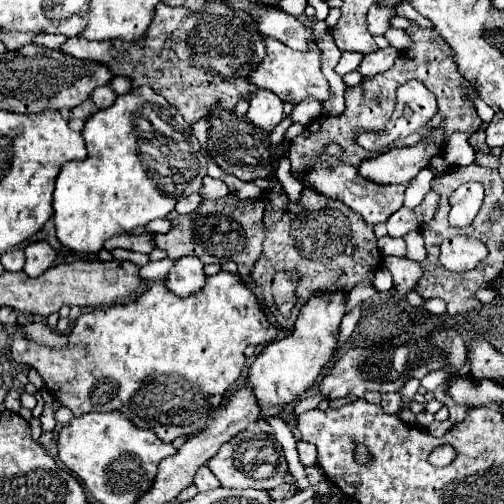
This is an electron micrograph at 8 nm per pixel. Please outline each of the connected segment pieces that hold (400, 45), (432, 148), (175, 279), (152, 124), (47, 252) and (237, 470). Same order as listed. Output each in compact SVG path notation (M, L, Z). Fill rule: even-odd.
M390 28L388 30L388 42L390 42L390 46L394 46L398 50L406 50L410 46L410 36L408 36L406 30Z
M434 130L430 138L422 140L416 146L392 148L376 158L364 160L358 168L358 174L374 184L410 184L410 180L428 166L428 160L442 152L442 132Z
M180 258L176 260L176 266L170 270L170 276L166 280L168 290L172 290L176 296L190 296L204 288L206 282L204 264L198 258Z
M150 86L134 88L134 90L118 96L116 102L110 108L104 108L104 110L98 110L96 114L92 114L86 120L82 136L86 140L88 158L82 160L82 162L66 162L62 166L58 178L56 178L56 190L54 190L54 216L52 216L52 220L54 220L54 226L56 226L56 238L58 238L58 242L62 246L70 248L72 252L78 252L78 254L84 254L84 256L96 256L104 248L104 242L108 238L120 236L120 234L128 234L130 230L134 230L138 226L146 226L154 218L166 218L182 198L186 198L186 196L190 196L194 192L200 192L200 188L202 188L202 178L206 176L206 158L202 154L200 142L192 134L192 126L184 120L184 116L180 112L176 112L176 108L172 104L168 104L168 100L162 94L158 94L156 90L152 92Z
M32 242L24 248L24 252L26 252L24 272L32 278L40 276L56 260L56 250L48 242Z
M244 430L218 450L208 462L208 468L214 472L214 476L220 480L224 488L260 488L270 490L284 482L288 476L288 464L284 458L284 450L280 442L274 438L274 434L266 432L250 432Z

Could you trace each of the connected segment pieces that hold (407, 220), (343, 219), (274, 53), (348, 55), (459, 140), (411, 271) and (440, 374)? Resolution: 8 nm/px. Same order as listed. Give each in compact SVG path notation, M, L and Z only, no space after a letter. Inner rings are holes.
M402 206L398 212L394 212L390 218L388 218L388 234L398 238L398 236L404 236L408 234L410 230L416 230L420 228L420 224L416 222L416 216L414 216L414 210L412 208L406 208Z
M304 188L298 202L292 202L286 192L274 194L266 192L262 196L266 204L264 224L268 238L264 240L264 250L254 264L250 274L252 284L262 290L264 300L270 298L270 282L272 274L278 270L296 270L302 274L302 282L296 290L298 306L292 310L288 320L278 318L280 324L292 332L294 322L298 318L298 310L318 292L334 284L334 280L346 278L346 294L360 282L372 280L374 270L382 266L382 254L376 246L376 236L372 226L364 224L364 220L352 212L342 200L324 196L312 188Z
M266 38L266 56L256 68L256 72L252 72L250 82L256 84L258 88L272 90L284 102L292 102L292 104L298 104L308 96L316 98L318 102L324 102L330 98L330 84L322 73L322 60L317 46L311 46L308 52L298 52L288 48L284 42L276 38Z
M344 52L342 58L340 58L340 62L338 62L338 66L336 66L334 70L336 70L340 76L344 76L346 72L356 70L356 66L362 62L362 58L364 58L364 54L360 54L360 52Z
M452 134L450 140L446 142L444 148L444 158L448 160L450 166L464 166L464 164L472 164L476 160L476 152L474 148L468 144L470 134Z
M386 256L384 266L392 272L394 278L394 288L400 294L406 294L416 286L416 282L422 276L422 268L418 262L410 262L406 258L396 258L396 256Z
M448 367L437 371L432 371L422 378L420 381L421 385L428 391L434 391L440 384L444 382L450 371L451 369Z

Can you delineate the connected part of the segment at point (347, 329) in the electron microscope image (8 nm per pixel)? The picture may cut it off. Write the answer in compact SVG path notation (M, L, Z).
M356 306L352 312L348 312L340 324L340 332L338 332L338 348L342 348L346 344L346 340L350 338L356 322L360 318L360 306Z

